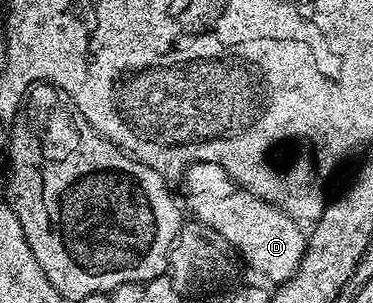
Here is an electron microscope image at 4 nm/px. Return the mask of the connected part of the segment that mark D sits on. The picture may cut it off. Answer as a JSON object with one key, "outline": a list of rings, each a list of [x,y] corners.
{"outline":[[[194,163],[184,175],[184,195],[197,220],[226,237],[239,258],[249,263],[272,285],[284,283],[298,269],[304,256],[305,232],[281,209],[250,193],[217,163]]]}

